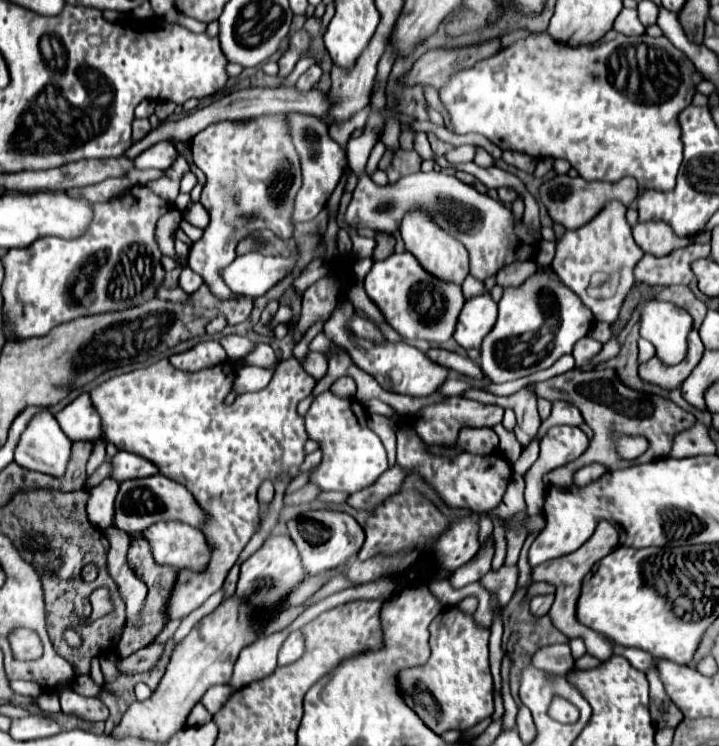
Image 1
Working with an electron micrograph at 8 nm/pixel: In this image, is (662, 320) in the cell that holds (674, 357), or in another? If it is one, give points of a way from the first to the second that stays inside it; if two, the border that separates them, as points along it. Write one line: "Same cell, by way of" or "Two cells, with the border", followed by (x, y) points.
Same cell, by way of (670, 339)

